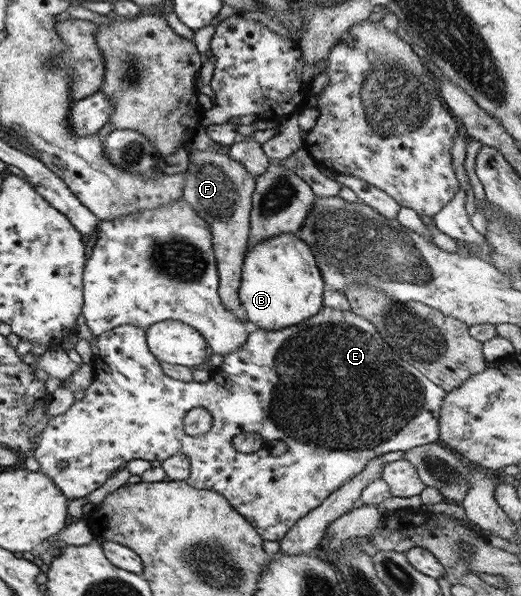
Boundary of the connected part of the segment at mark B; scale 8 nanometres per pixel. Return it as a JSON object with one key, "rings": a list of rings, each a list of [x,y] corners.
{"rings":[[[279,233],[272,236],[271,239],[255,243],[244,254],[238,286],[238,300],[245,321],[257,326],[257,330],[273,332],[273,330],[289,328],[289,326],[295,326],[295,324],[299,324],[303,320],[309,320],[323,307],[322,293],[324,289],[325,284],[317,268],[314,256],[308,249],[307,244],[297,234]]]}

